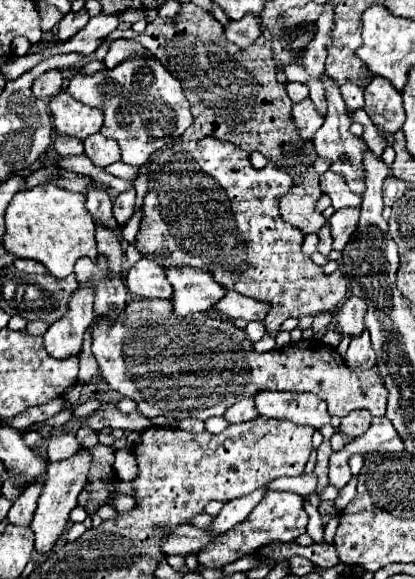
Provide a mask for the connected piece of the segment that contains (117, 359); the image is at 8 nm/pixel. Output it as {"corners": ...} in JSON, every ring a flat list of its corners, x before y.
{"corners":[[140,299,126,305,122,315,116,321,96,319,92,331,94,343,92,353,98,361,100,373,104,381,124,397,130,397,138,411,148,417,166,415,168,419,180,421,186,417,206,421,208,417,222,415,232,403,242,397,254,397,262,389,278,389,278,391,310,391,318,399,328,403,328,411,336,417,346,417,352,411,366,409,372,415,384,415,386,411,386,387,382,385,382,377,376,371,362,371,360,375,348,369,338,351,322,341,298,341,290,343,282,349,274,349,268,353,254,351,250,347,250,339,246,331,238,329,232,319,218,319,210,315,194,315,194,317,174,317,170,313,168,299]]}

